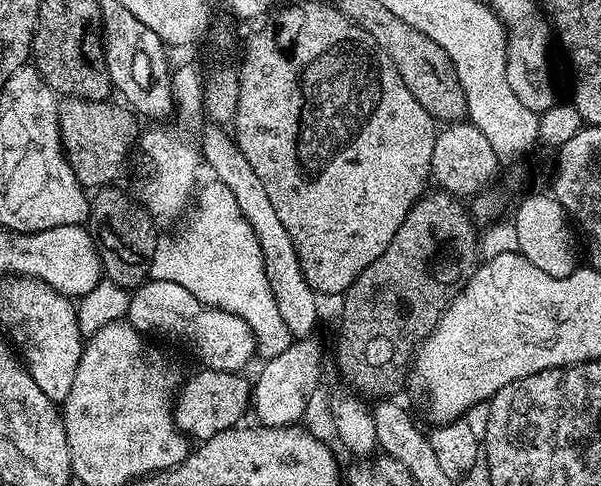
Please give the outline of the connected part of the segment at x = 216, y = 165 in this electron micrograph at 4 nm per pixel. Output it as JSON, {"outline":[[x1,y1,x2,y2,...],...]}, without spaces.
{"outline":[[215,124,206,125,204,132,200,134,200,154,203,163,208,164,214,172,213,177,224,184,239,205,242,217,249,224,256,238,260,242,261,254,264,256,265,271,268,273,268,282,272,286,273,295,276,296,276,304,280,310,280,316,288,326,290,333,296,338,306,338,316,326,318,320,317,291,310,288,304,280,299,268,299,257,296,256,295,245,284,224,280,223,280,216,276,208,272,206,272,200,265,191,260,176,252,169,244,154,240,152,237,142,221,126]]}

